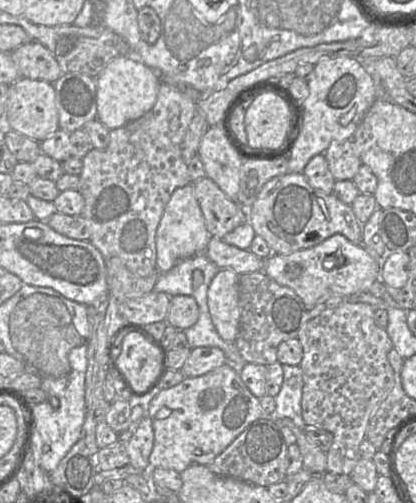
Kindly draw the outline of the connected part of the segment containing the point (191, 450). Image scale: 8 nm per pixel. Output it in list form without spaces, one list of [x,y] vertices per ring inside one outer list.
[[[226,363],[202,376],[185,378],[179,384],[161,390],[146,401],[147,416],[154,431],[154,445],[149,456],[151,468],[172,469],[179,473],[191,465],[211,463],[252,422],[263,418],[272,420],[280,429],[289,428],[296,437],[303,468],[313,475],[327,472],[326,453],[311,442],[305,429],[299,429],[287,417],[264,413],[260,399],[243,383],[239,368]]]

